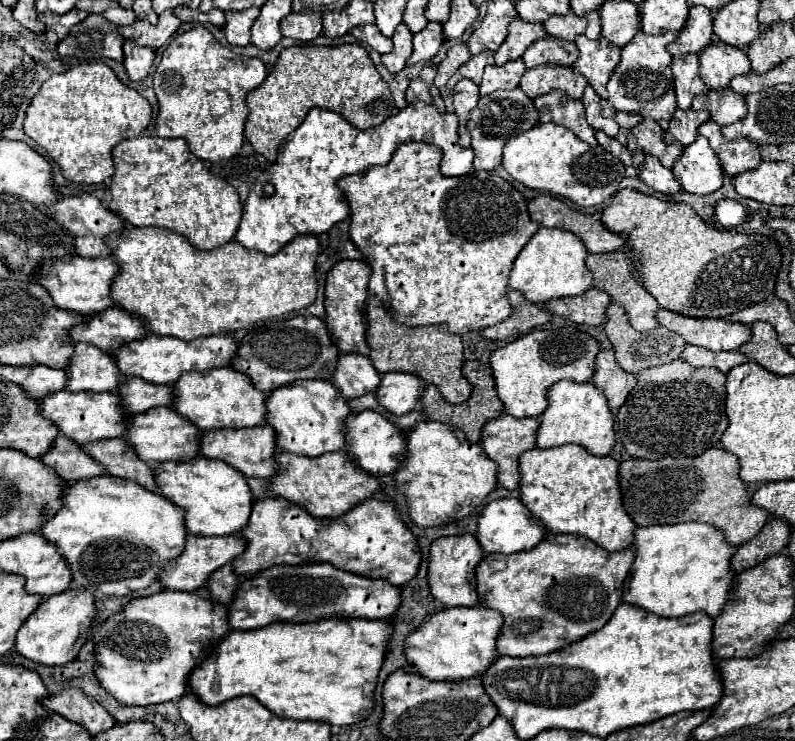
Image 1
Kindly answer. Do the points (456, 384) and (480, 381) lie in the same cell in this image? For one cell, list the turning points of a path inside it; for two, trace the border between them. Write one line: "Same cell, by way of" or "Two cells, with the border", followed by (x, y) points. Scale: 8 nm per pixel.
Two cells, with the border (443, 400), (457, 405), (469, 399), (471, 385), (462, 375), (464, 361)

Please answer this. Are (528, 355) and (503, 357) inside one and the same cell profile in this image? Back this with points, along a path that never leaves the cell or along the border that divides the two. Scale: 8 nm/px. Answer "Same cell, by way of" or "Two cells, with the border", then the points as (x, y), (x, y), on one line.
Same cell, by way of (515, 357)

